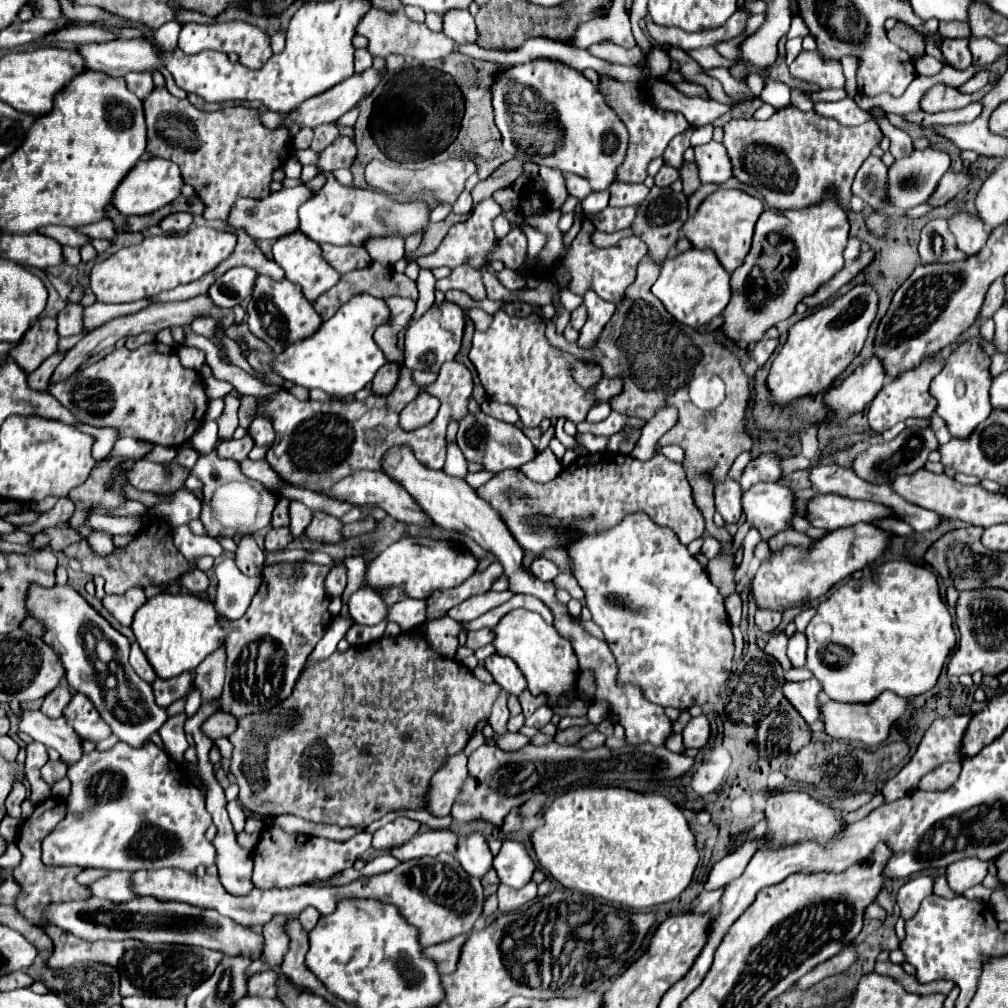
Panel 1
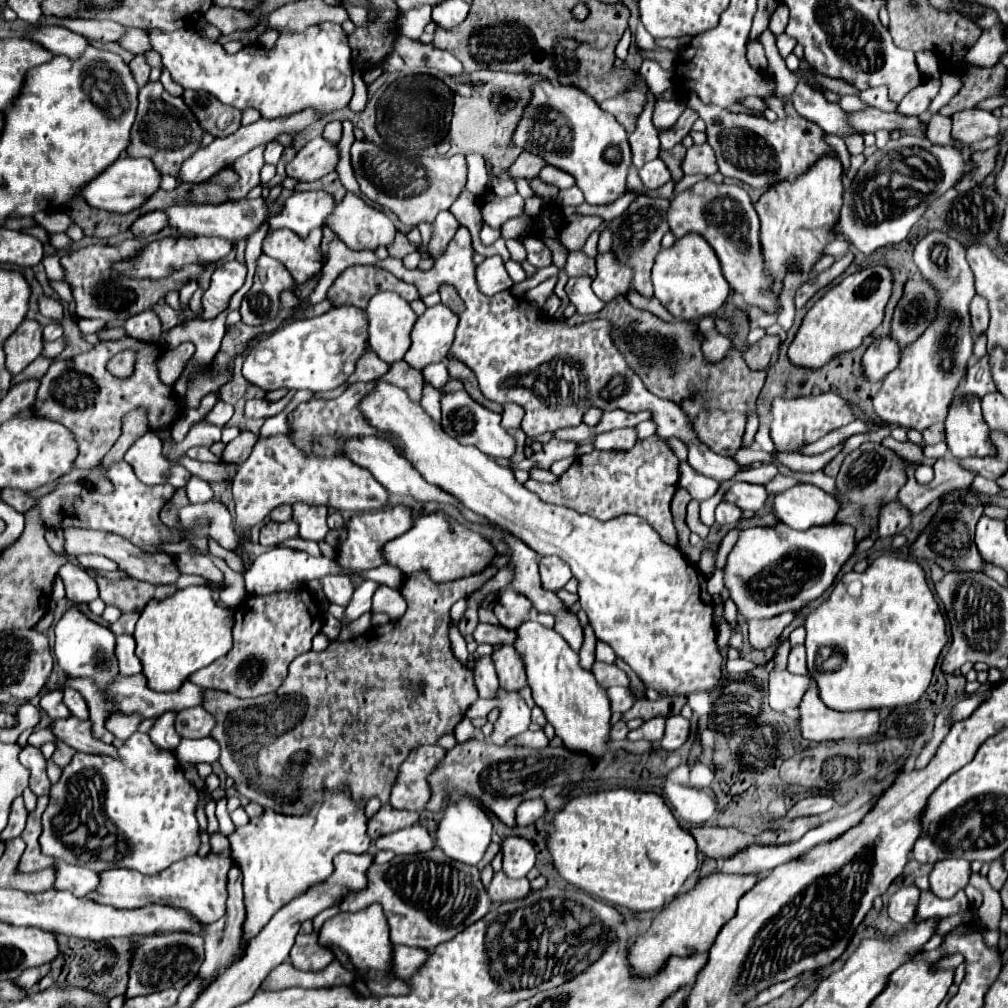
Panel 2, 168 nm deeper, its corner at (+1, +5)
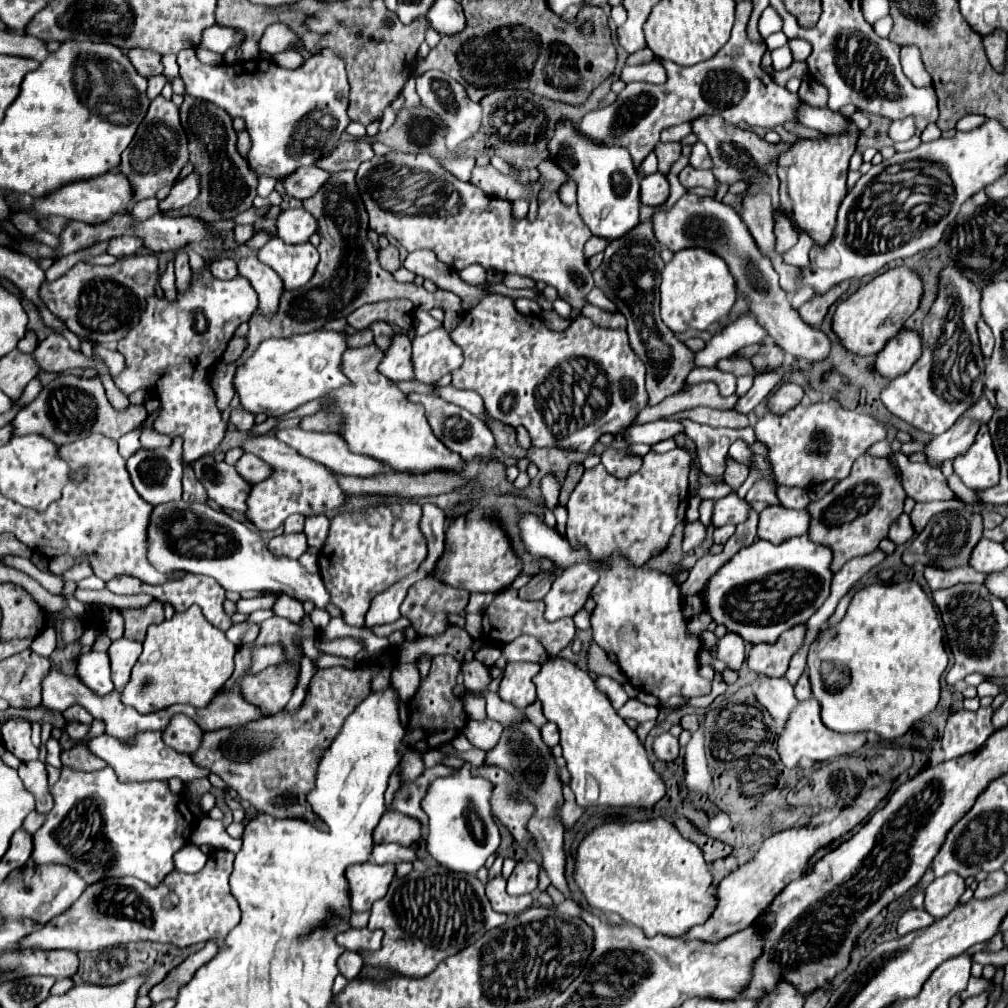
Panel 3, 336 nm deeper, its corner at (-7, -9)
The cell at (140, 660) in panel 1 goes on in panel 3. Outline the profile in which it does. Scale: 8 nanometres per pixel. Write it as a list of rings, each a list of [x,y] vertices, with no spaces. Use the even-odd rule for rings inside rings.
[[[128,638],[114,640],[112,646],[108,648],[110,668],[112,668],[112,682],[114,682],[118,692],[126,686],[126,680],[130,680],[132,666],[136,664],[140,652],[142,652],[142,644],[134,642],[134,640],[128,640]]]

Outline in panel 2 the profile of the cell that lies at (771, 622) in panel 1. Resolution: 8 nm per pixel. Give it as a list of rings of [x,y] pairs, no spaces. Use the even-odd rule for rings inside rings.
[[[792,612],[774,616],[774,618],[764,618],[764,620],[750,620],[748,622],[748,640],[754,648],[764,650],[768,646],[772,646],[778,636],[782,634],[782,630],[792,622]]]

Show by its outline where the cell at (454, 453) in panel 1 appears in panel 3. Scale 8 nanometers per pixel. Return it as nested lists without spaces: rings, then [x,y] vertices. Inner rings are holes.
[[[394,336],[392,338],[392,344],[386,350],[382,366],[378,366],[378,370],[394,382],[414,378],[414,372],[412,372],[414,368],[410,364],[410,340],[406,336]]]

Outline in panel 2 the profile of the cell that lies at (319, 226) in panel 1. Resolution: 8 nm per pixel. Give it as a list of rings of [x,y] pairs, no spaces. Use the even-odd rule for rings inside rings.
[[[322,190],[320,192],[294,192],[284,202],[282,214],[276,214],[274,218],[270,218],[267,234],[276,229],[290,228],[302,238],[306,238],[314,228],[326,228],[326,220],[334,210],[336,210],[336,202],[334,202],[334,196],[328,192],[322,192]]]

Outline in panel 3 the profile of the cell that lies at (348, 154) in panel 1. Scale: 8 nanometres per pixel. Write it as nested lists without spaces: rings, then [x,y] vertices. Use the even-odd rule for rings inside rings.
[[[312,164],[310,168],[298,168],[298,172],[286,176],[282,180],[284,186],[284,194],[298,198],[298,200],[306,200],[310,196],[314,196],[314,192],[318,192],[318,188],[324,184],[324,180],[330,174],[322,168],[318,168],[316,164]]]

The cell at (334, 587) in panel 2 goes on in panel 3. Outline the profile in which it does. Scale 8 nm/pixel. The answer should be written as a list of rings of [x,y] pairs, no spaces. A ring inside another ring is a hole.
[[[178,500],[152,508],[148,524],[148,562],[162,574],[190,572],[210,576],[226,592],[240,594],[248,590],[270,590],[300,602],[312,600],[318,608],[324,608],[330,602],[330,594],[318,574],[306,572],[298,560],[272,554],[260,532],[250,530],[232,516],[200,502],[190,504]]]

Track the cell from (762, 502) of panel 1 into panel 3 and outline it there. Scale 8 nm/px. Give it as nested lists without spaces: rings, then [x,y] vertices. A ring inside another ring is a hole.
[[[728,494],[714,502],[712,508],[712,526],[724,526],[724,524],[740,524],[746,520],[750,510],[750,504],[746,500],[740,500],[736,494]]]

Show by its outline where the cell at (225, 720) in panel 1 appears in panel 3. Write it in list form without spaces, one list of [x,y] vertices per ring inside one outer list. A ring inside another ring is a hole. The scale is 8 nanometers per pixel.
[[[174,714],[170,718],[170,724],[162,732],[162,740],[172,750],[190,754],[202,742],[202,734],[204,732],[198,728],[198,724],[192,718],[188,718],[186,714]]]

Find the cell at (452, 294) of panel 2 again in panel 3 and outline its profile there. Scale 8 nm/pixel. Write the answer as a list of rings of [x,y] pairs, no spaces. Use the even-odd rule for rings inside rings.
[[[352,170],[330,174],[330,178],[322,184],[322,188],[314,196],[304,200],[304,210],[310,212],[318,222],[318,230],[316,230],[320,234],[318,268],[308,284],[290,292],[282,292],[280,306],[274,316],[254,314],[250,318],[248,350],[242,354],[242,358],[236,360],[236,366],[242,364],[242,360],[246,360],[246,356],[250,356],[250,352],[254,352],[254,348],[266,338],[282,338],[282,336],[302,334],[302,332],[314,332],[324,328],[324,324],[330,320],[346,318],[350,312],[358,310],[360,306],[380,302],[380,300],[408,298],[416,308],[426,312],[432,308],[442,308],[446,314],[444,318],[446,332],[452,332],[460,324],[462,304],[456,294],[448,290],[426,292],[422,286],[416,286],[414,282],[400,284],[392,278],[390,272],[380,268],[376,258],[376,248],[368,238],[368,214],[362,204],[360,192],[356,188],[354,176],[356,172]]]

